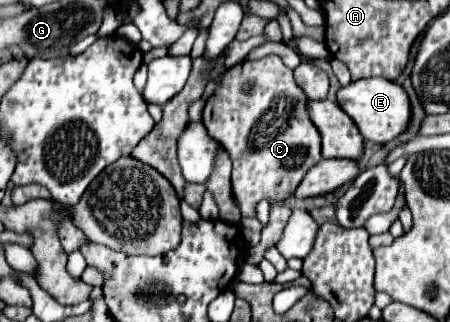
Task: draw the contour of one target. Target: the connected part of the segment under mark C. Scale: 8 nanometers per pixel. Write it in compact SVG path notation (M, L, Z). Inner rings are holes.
M268 54L268 56L260 58L260 60L244 60L244 62L236 64L236 66L232 66L230 70L226 70L220 88L218 88L216 94L208 100L208 106L204 106L204 126L206 126L208 134L210 134L226 152L230 152L230 158L232 158L232 164L234 164L234 168L232 168L232 200L234 200L234 204L240 208L242 218L256 218L256 206L258 206L260 200L284 202L286 198L290 198L290 196L294 194L294 190L298 188L298 184L302 182L302 178L306 176L306 172L308 172L314 164L318 164L318 162L322 160L322 154L320 154L320 152L322 152L322 136L318 136L318 128L314 128L314 122L310 122L310 118L306 116L306 108L308 108L308 98L306 98L306 94L302 92L302 88L298 88L292 70L288 70L288 68L284 66L282 58L276 56L276 54ZM246 84L250 84L250 90L244 90Z

